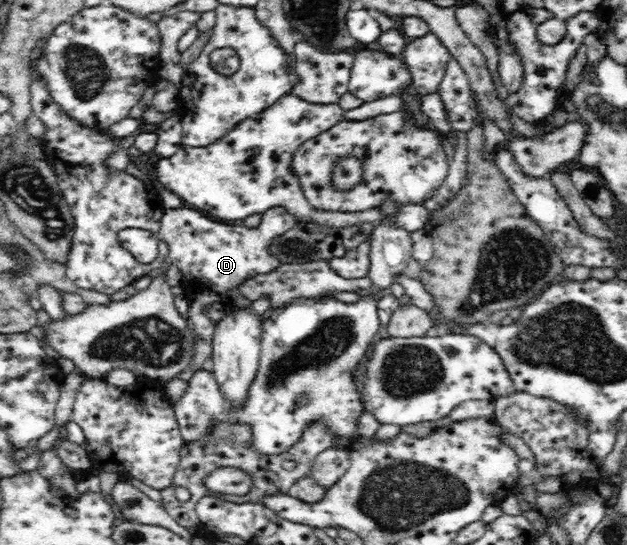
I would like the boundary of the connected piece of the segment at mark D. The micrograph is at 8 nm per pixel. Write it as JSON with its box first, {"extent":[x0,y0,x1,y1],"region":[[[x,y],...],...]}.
{"extent":[160,207,295,370],"region":[[[186,207],[169,208],[161,218],[160,240],[168,243],[168,260],[182,273],[181,285],[190,303],[188,326],[199,336],[190,369],[199,370],[203,361],[211,357],[215,323],[205,314],[207,307],[227,306],[227,289],[237,289],[243,279],[255,273],[269,273],[281,265],[281,258],[270,251],[271,242],[295,227],[295,218],[283,207],[268,209],[262,213],[262,220],[256,229],[246,226],[217,223],[200,211]]]}

